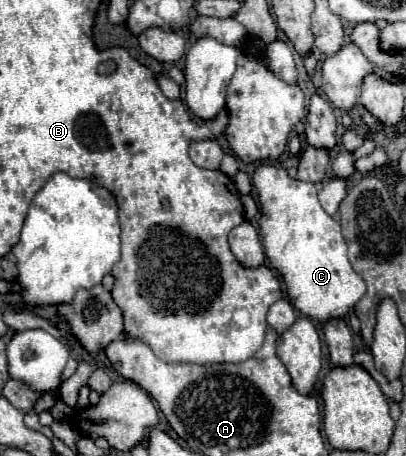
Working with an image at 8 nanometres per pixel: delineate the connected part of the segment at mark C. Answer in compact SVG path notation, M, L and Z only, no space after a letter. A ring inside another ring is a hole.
M260 163L252 175L252 183L256 183L254 189L260 201L260 213L262 213L260 235L262 235L266 257L270 265L282 275L294 307L302 311L306 317L318 319L322 323L332 317L344 317L346 313L350 313L350 309L366 293L366 285L348 261L348 247L344 243L340 223L334 217L330 217L320 205L316 185L310 181L292 179L282 165L274 165L274 163Z

